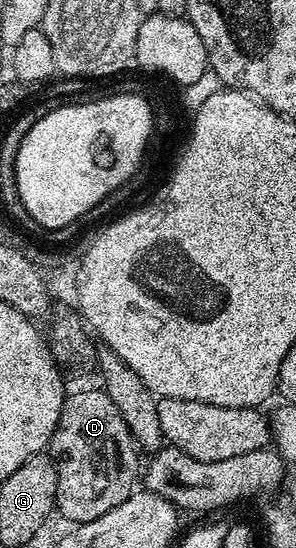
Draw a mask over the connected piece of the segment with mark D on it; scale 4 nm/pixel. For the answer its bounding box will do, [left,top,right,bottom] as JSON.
[47,388,139,523]

